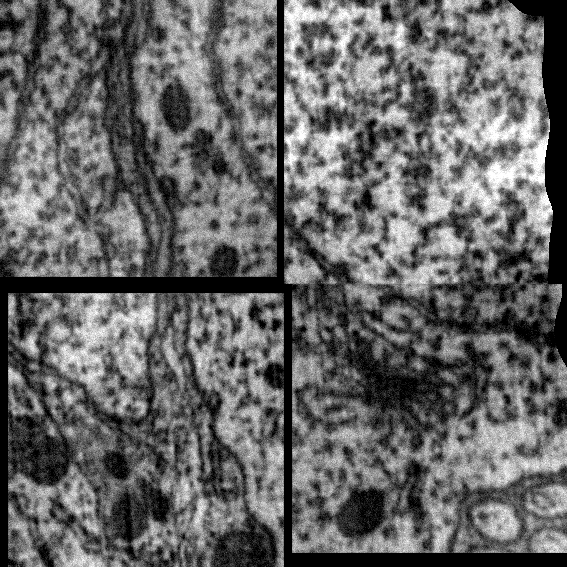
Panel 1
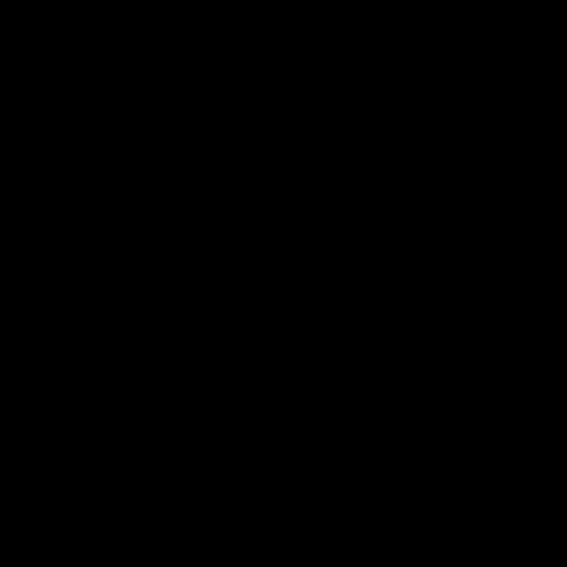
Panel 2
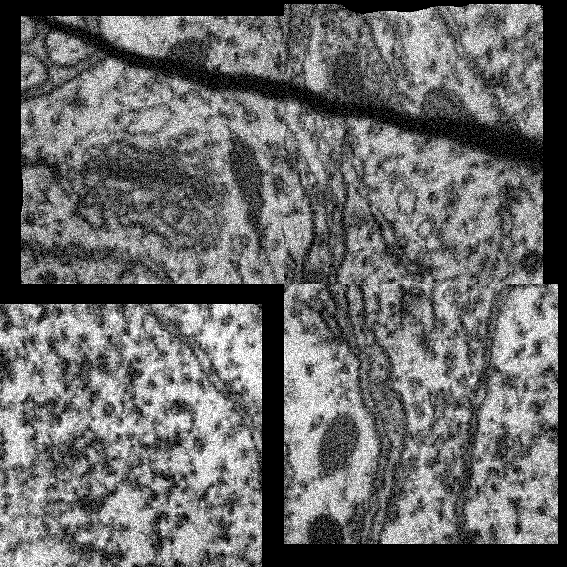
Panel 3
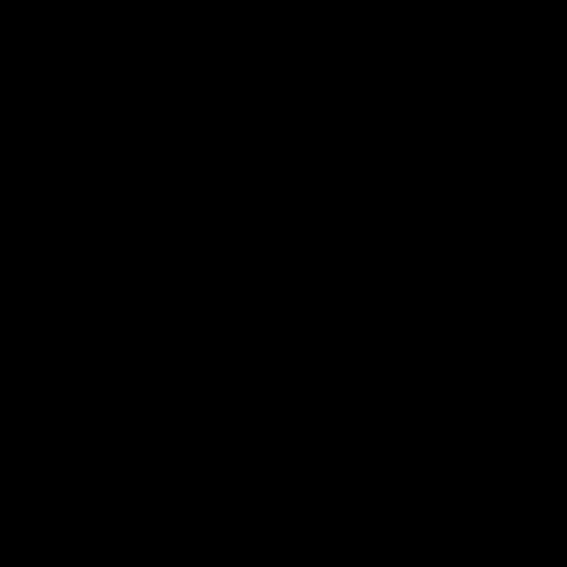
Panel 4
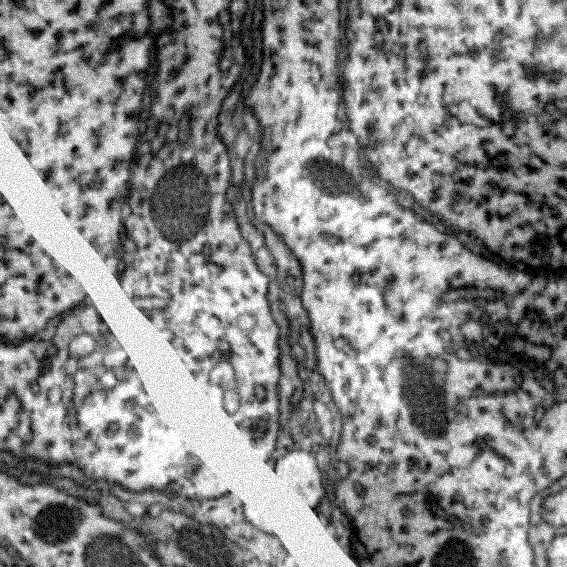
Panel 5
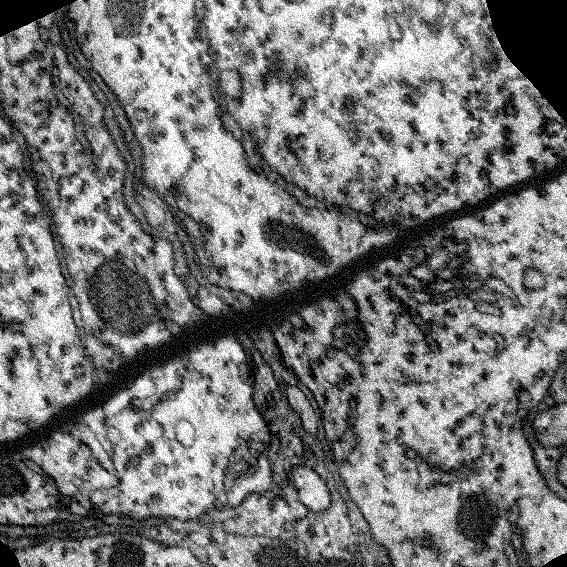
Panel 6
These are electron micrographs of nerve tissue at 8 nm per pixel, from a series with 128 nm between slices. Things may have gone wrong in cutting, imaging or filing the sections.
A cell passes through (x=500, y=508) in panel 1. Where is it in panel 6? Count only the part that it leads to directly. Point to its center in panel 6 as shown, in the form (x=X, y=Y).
(x=552, y=427)

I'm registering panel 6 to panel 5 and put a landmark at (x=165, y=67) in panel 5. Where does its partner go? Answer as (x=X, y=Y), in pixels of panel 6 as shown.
(x=40, y=189)

